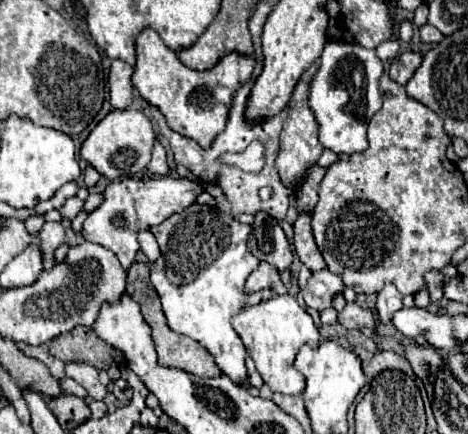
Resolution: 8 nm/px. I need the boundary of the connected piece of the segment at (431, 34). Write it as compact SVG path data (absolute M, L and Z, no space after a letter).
M431 24L421 26L419 34L421 34L421 42L441 42L441 38L443 38L443 34L435 26L431 26Z

